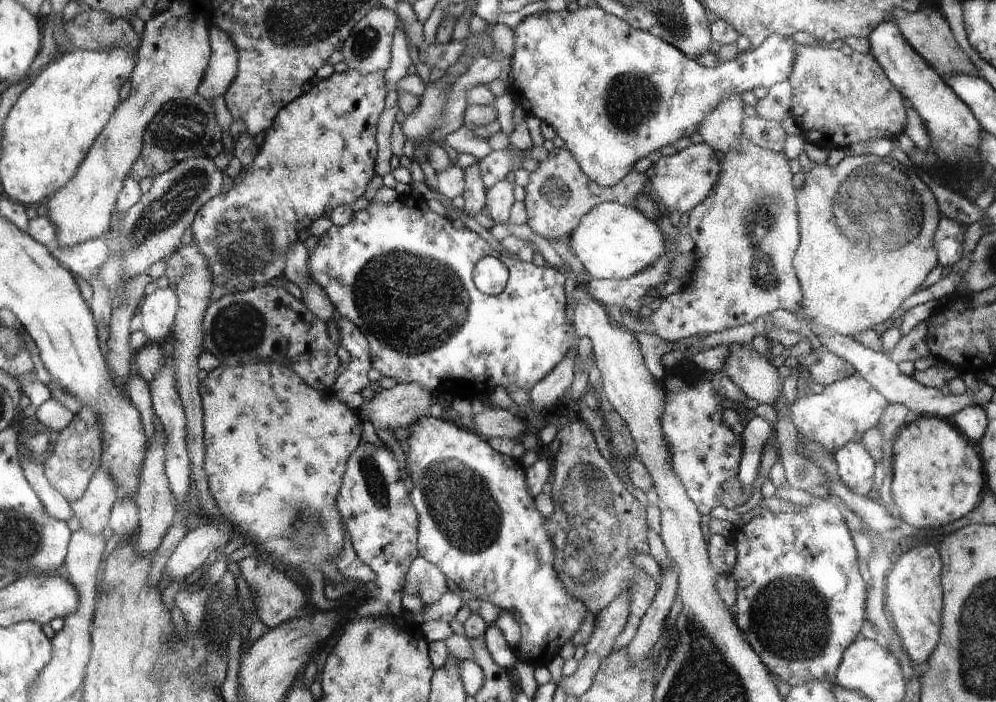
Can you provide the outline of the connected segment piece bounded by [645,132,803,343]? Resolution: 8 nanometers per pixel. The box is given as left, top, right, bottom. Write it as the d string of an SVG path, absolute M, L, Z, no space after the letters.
M743 132L739 137L739 146L725 154L726 157L722 161L724 163L723 170L721 170L719 179L717 180L717 188L714 190L714 195L690 211L688 225L685 229L693 240L694 253L690 261L690 271L688 272L684 286L676 293L663 297L661 307L656 312L653 312L645 321L646 332L654 333L660 338L672 341L673 343L680 339L691 342L700 335L706 336L711 332L720 332L721 330L728 330L728 328L753 323L760 316L769 317L773 310L784 309L791 313L798 313L801 310L803 290L800 288L792 264L794 253L799 243L799 220L796 206L796 190L792 186L792 172L788 168L788 160L786 160L786 156L784 156L784 152L782 151L779 153L772 152L754 145L752 141L748 141L743 136Z

